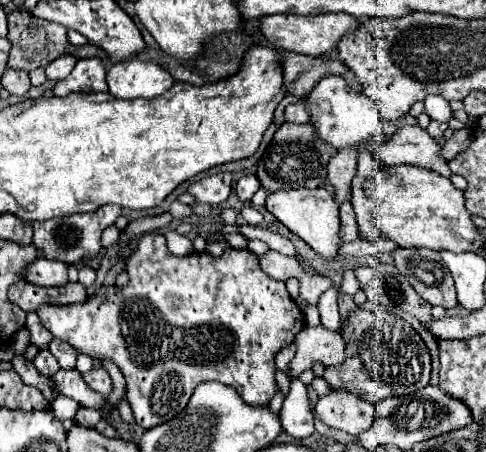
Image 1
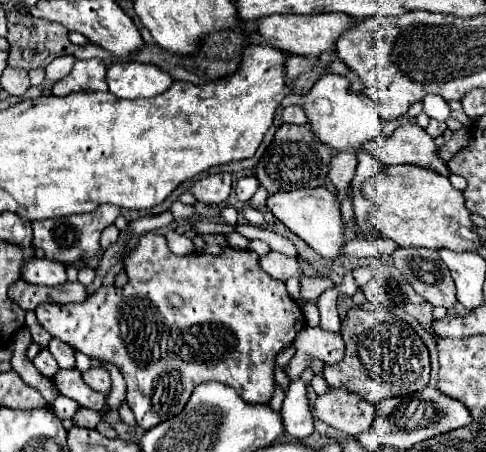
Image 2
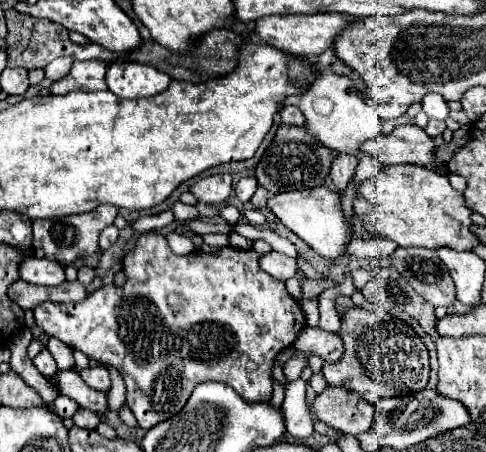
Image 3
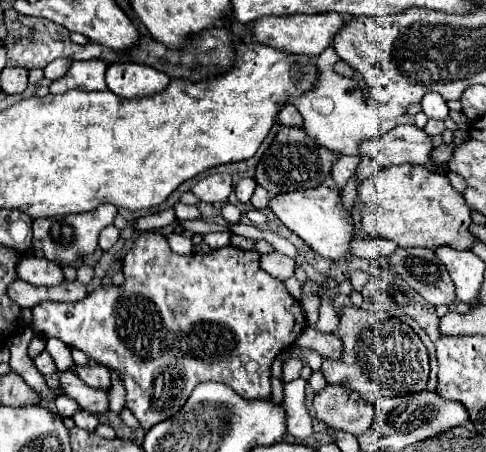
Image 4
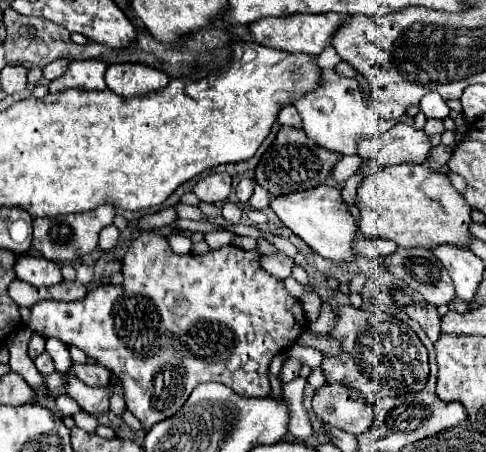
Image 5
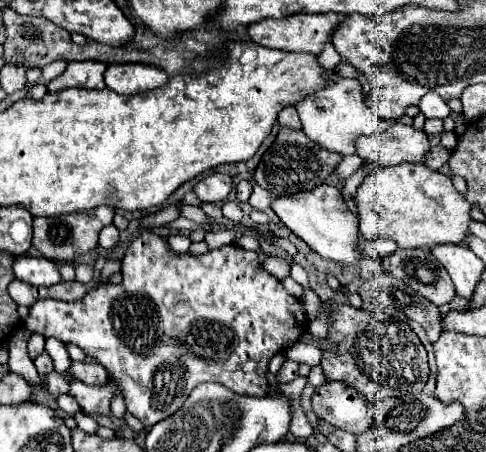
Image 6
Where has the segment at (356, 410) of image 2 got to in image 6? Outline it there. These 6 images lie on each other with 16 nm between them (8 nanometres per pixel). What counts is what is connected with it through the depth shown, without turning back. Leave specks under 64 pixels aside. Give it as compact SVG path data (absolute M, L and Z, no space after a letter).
M324 382L318 386L312 396L312 408L320 420L352 434L368 430L374 416L372 404L364 400L364 394L340 382Z

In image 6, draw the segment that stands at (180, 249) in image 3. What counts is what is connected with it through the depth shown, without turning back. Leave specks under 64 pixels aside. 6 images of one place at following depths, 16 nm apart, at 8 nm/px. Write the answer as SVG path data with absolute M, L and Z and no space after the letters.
M174 234L174 236L168 238L168 244L170 244L170 248L172 248L174 252L186 252L192 242L190 242L190 238L184 236L184 234Z

